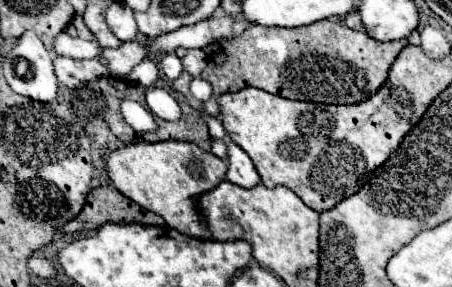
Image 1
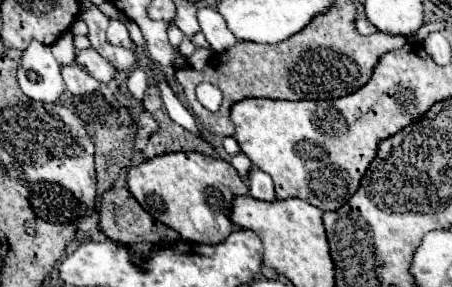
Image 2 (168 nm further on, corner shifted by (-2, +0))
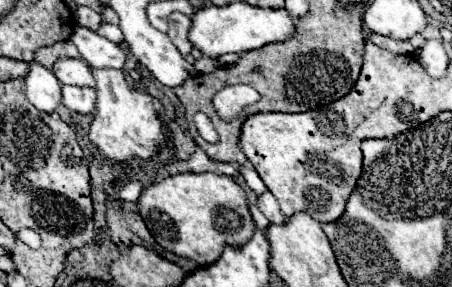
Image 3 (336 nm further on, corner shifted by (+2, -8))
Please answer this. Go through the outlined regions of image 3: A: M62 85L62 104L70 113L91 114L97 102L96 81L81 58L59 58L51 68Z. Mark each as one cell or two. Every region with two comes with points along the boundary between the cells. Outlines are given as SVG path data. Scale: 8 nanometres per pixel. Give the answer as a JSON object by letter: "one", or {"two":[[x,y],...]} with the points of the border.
{"A":{"two":[[62,85],[73,84],[94,87]]}}

